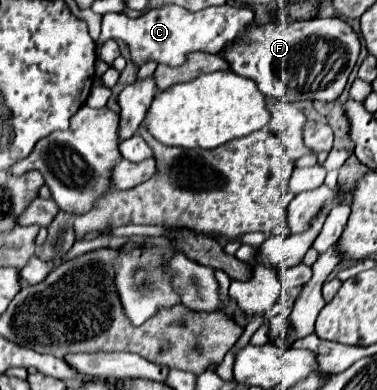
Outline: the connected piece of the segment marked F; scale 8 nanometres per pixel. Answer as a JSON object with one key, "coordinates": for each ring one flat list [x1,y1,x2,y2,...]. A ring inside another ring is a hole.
{"coordinates":[[314,18,306,22,290,22,288,26,266,24,248,30,244,38,248,38,248,42,234,42,220,52,230,62,230,68,236,74,254,80,264,96,280,100,290,92,290,102,336,100,360,54,358,34,340,18]]}

